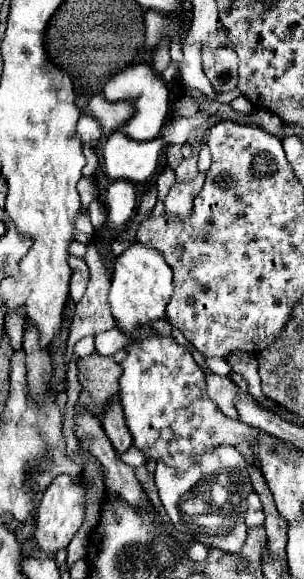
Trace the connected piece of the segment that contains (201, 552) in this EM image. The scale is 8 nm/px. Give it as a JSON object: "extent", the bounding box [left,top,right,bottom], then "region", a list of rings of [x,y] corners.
{"extent":[189,542,209,562],"region":[[[193,542],[191,546],[189,546],[189,558],[193,560],[193,562],[205,562],[207,560],[207,552],[209,552],[209,548],[205,546],[205,544],[199,544],[199,542]]]}

